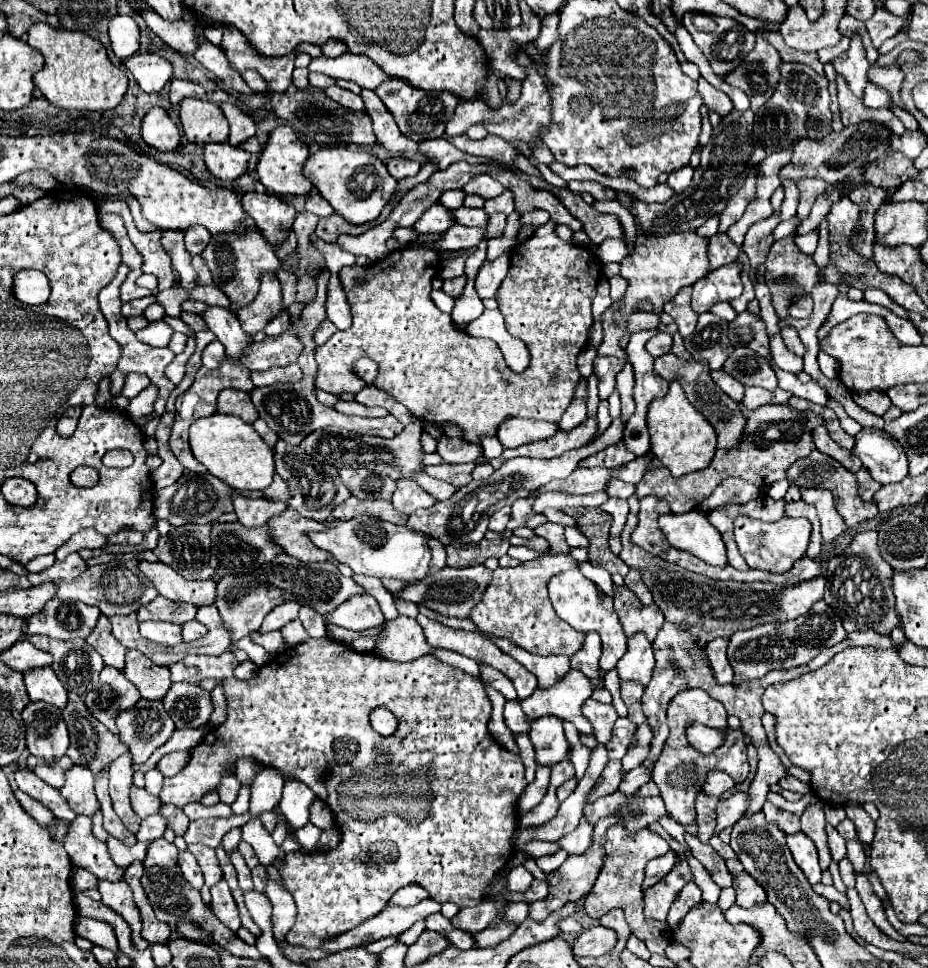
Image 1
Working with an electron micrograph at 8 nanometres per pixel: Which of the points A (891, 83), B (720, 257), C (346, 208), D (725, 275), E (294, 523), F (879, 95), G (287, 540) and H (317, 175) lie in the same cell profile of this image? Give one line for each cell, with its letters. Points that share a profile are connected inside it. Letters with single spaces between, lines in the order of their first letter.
A
B
C H
D
E G
F

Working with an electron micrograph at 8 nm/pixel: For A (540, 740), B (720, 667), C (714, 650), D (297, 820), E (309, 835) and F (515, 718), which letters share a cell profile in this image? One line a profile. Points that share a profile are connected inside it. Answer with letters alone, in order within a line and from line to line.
A
B C
D
E
F

